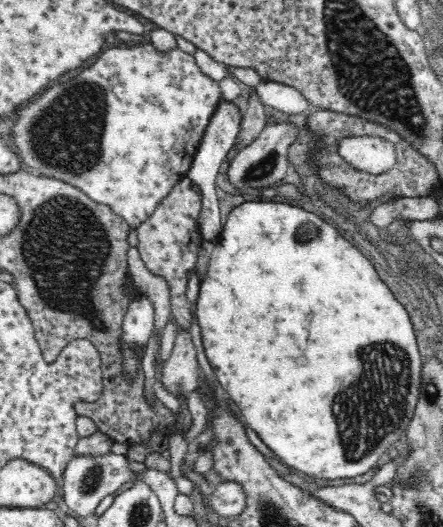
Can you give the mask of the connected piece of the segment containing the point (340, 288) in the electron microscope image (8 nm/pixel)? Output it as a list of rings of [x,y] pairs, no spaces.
[[[245,201],[234,206],[224,220],[211,254],[206,276],[200,284],[195,314],[202,328],[204,350],[210,360],[212,372],[218,378],[222,390],[228,394],[228,398],[238,406],[242,414],[240,419],[276,453],[280,462],[315,479],[356,478],[368,472],[372,466],[378,467],[388,450],[392,446],[402,444],[406,436],[406,427],[414,414],[420,394],[420,354],[404,306],[394,300],[386,284],[378,278],[374,266],[354,245],[347,239],[344,240],[336,228],[322,220],[316,222],[316,214],[302,210],[296,204],[278,201]]]

